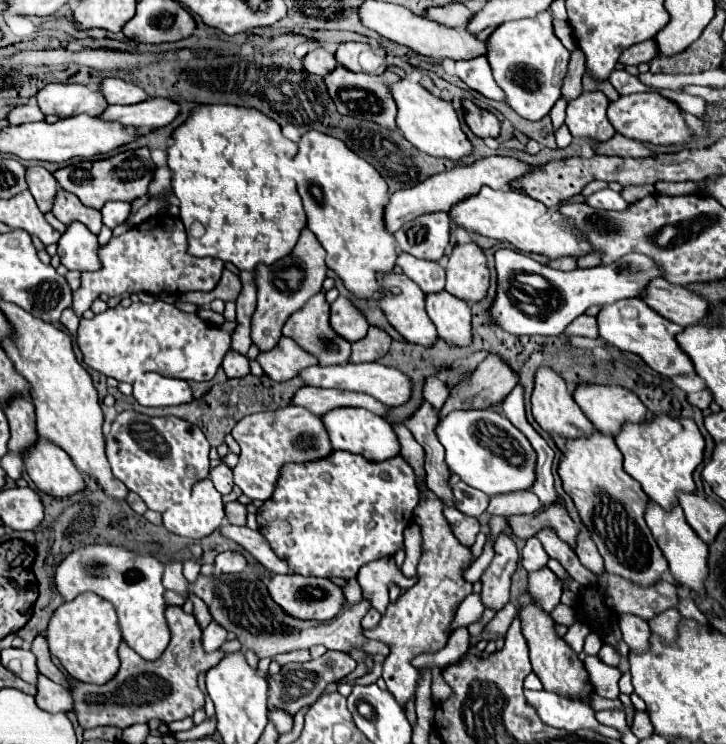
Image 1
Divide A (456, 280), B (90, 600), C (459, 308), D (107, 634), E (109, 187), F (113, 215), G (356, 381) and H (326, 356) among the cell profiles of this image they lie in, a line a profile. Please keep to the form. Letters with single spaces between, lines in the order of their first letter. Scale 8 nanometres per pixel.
A
B D
C
E
F
G
H

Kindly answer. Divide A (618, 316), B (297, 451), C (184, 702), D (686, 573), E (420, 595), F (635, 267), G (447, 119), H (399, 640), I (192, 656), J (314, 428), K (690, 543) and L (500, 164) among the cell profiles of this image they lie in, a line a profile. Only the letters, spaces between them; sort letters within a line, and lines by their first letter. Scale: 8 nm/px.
A
B J
C I
D K
E H
F
G
L

